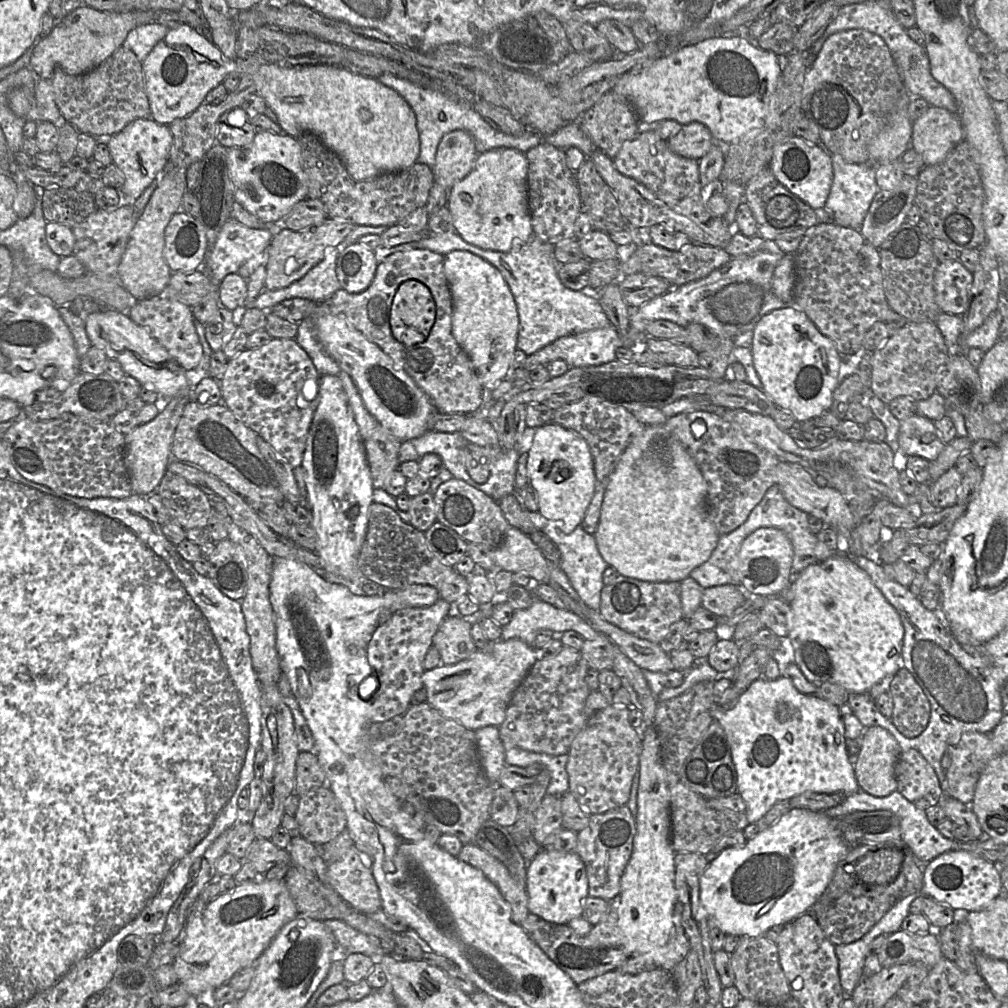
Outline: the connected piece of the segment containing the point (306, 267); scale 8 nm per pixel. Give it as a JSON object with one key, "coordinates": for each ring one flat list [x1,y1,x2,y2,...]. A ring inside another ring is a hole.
{"coordinates":[[328,218,321,225,303,231,278,229,267,249,264,290,285,288,298,281,323,259,328,248,336,248,355,227,348,221]]}

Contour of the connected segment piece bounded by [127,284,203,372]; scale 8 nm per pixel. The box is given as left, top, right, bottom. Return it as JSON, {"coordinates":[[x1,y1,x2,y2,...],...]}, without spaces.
{"coordinates":[[170,284,159,294,138,300,127,315,136,324,146,328,186,372,197,369,203,357,203,348,194,326,194,317,190,306,178,298]]}

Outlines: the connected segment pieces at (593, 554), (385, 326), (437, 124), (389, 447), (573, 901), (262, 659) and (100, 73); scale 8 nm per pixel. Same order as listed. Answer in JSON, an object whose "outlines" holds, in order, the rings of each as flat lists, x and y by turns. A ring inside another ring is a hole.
{"outlines":[[[523,507,532,524,547,535,559,548,561,560,559,566,550,566,550,580,559,584,567,594,572,594,576,600,582,600,588,607,599,610,601,605,601,591,603,572,608,564,601,556,593,535,587,533,580,525,570,534,564,534,556,526,556,522,550,521,539,512,531,512]],[[428,249,395,252,377,265,371,284,363,292,352,294,339,289,321,302,291,298,282,301,268,311,295,323,320,313,342,316,369,341,379,346,398,367,401,367,426,393,437,411,473,413,481,408,483,386,471,359,456,342,452,333,453,300,444,271,444,257]],[[392,74,381,75,377,77,377,80,385,86,394,89,412,108,416,116,420,141,420,152,417,162,423,163,430,168,433,168,435,164,437,148,442,137,454,130,467,131,475,141,478,154,497,148,514,148,526,153,530,148,537,146,542,141,539,134,531,132,526,128,524,133,514,136,492,127,472,107,438,88,420,86]],[[344,370,338,373,364,443,374,488,384,489,386,480,398,469,402,441,382,426,365,407,361,395]],[[542,849,527,864,526,891,529,912,554,924,568,924,581,916,588,894,588,878,582,859,574,851]],[[201,488,207,495,213,513,219,514,227,522,228,538,238,545,247,560,248,581,244,597,240,601,245,619,246,629,250,638,250,655,252,665,261,687,277,684,282,676,280,659,276,648,276,626,273,607,269,598,269,585,272,574,273,557,261,546,250,533,237,525,227,510,225,501,208,488]],[[120,47,98,67,81,75,69,75,55,69,50,82,63,119,80,133,113,136,132,121,150,117,142,62,127,48]]]}

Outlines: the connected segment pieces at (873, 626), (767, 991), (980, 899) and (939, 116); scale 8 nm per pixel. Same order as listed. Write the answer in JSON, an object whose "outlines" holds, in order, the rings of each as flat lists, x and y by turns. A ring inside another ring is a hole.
{"outlines":[[[847,554,834,555,823,562,811,564,793,576,783,599,786,599,793,611,792,628,789,638,792,642,795,654,795,663,800,667,808,680,816,685,824,682,838,684,849,693,868,693,869,690,887,676,894,676,902,667,902,645,904,638,904,627,901,618,895,608,887,601,881,591,873,584,870,576,854,563]],[[764,936,740,937,738,947,730,954,734,987,741,998,767,1006,783,1006,791,999,788,980,781,968,776,943]],[[949,850,923,866,923,887,919,893,954,910,979,911,1003,893,999,866,964,850]],[[930,106,912,122,911,148,921,155,925,166,936,165,964,140,964,131,956,113]]]}

